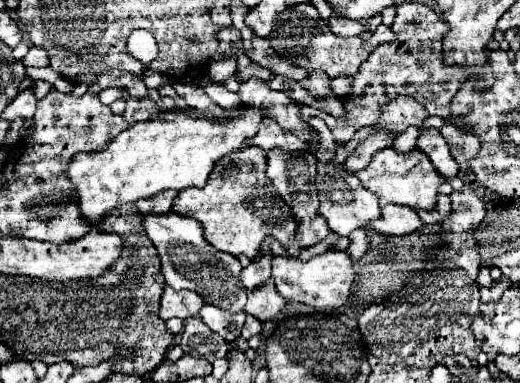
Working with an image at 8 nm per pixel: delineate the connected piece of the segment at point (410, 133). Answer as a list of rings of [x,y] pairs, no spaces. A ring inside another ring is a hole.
[[[406,128],[402,134],[398,134],[398,136],[396,136],[396,140],[394,140],[392,148],[394,148],[394,150],[398,150],[398,152],[410,152],[410,150],[414,148],[414,144],[416,144],[418,132],[420,132],[418,128]]]

